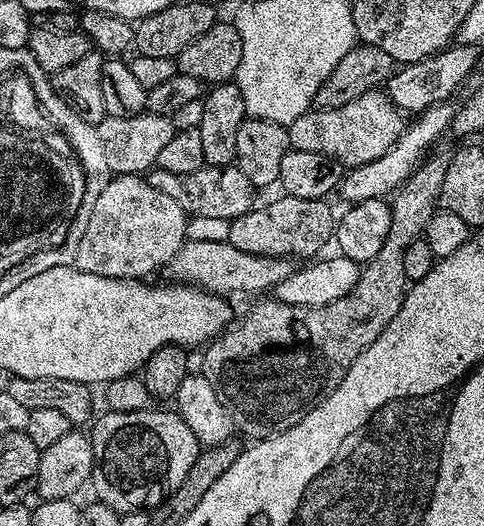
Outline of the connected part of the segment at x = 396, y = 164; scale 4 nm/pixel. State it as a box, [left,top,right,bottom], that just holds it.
[338,102,457,205]

